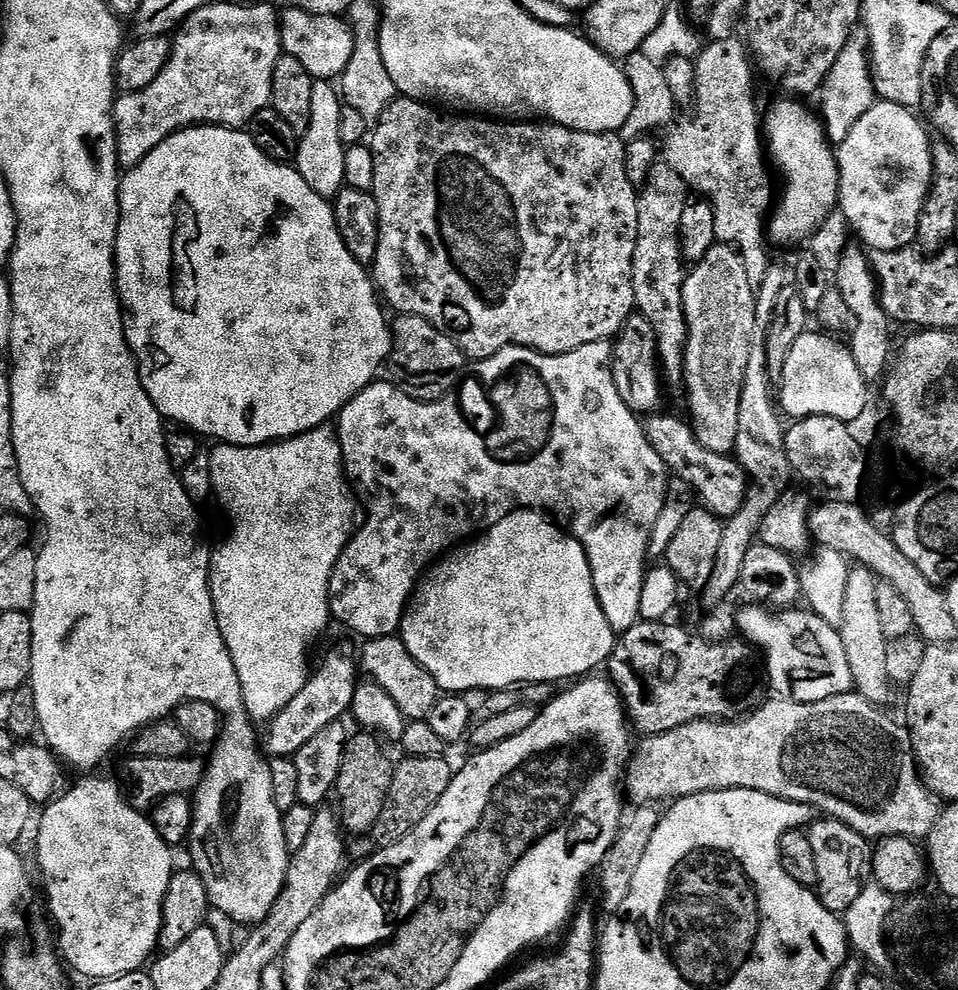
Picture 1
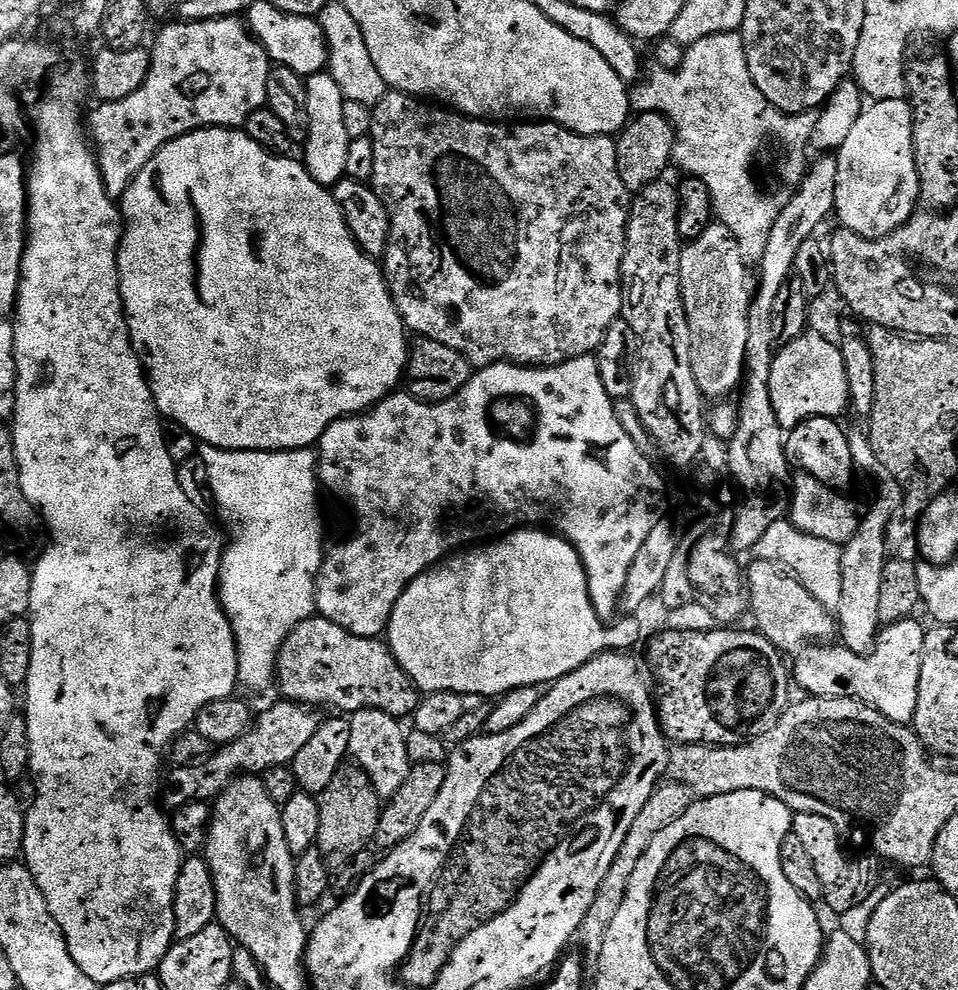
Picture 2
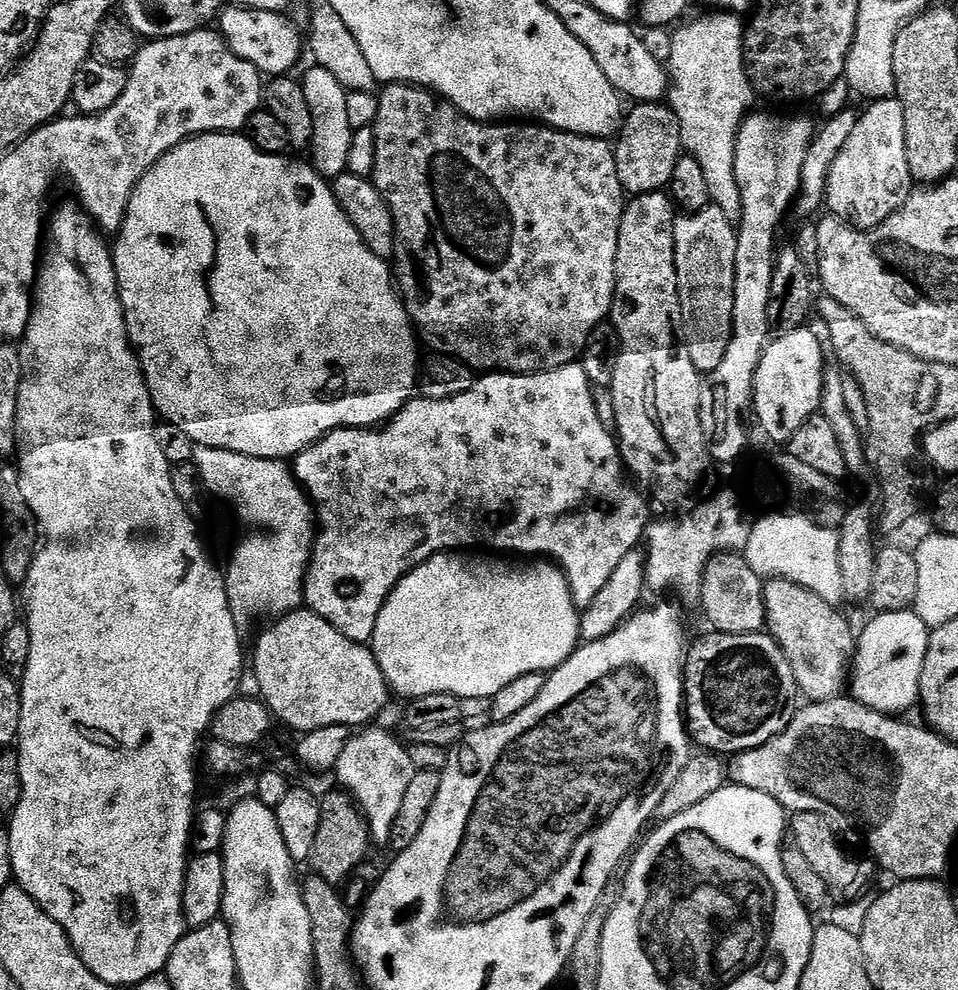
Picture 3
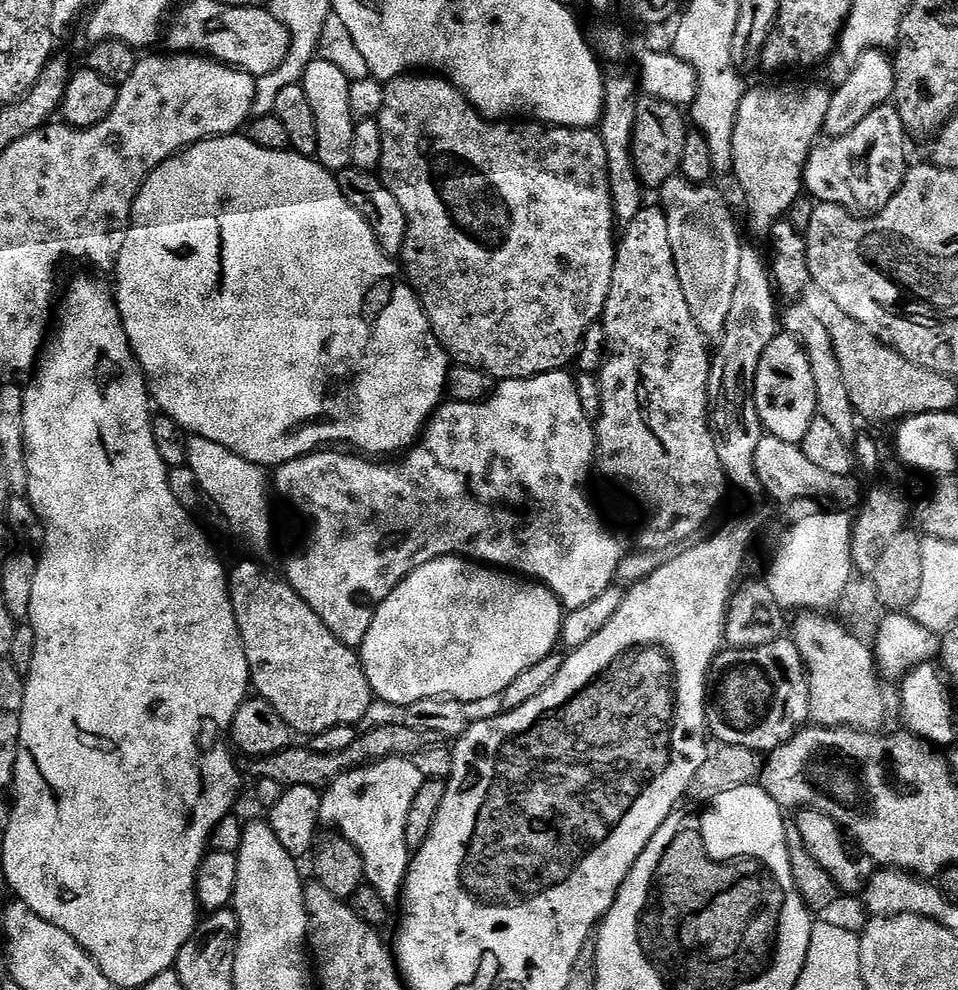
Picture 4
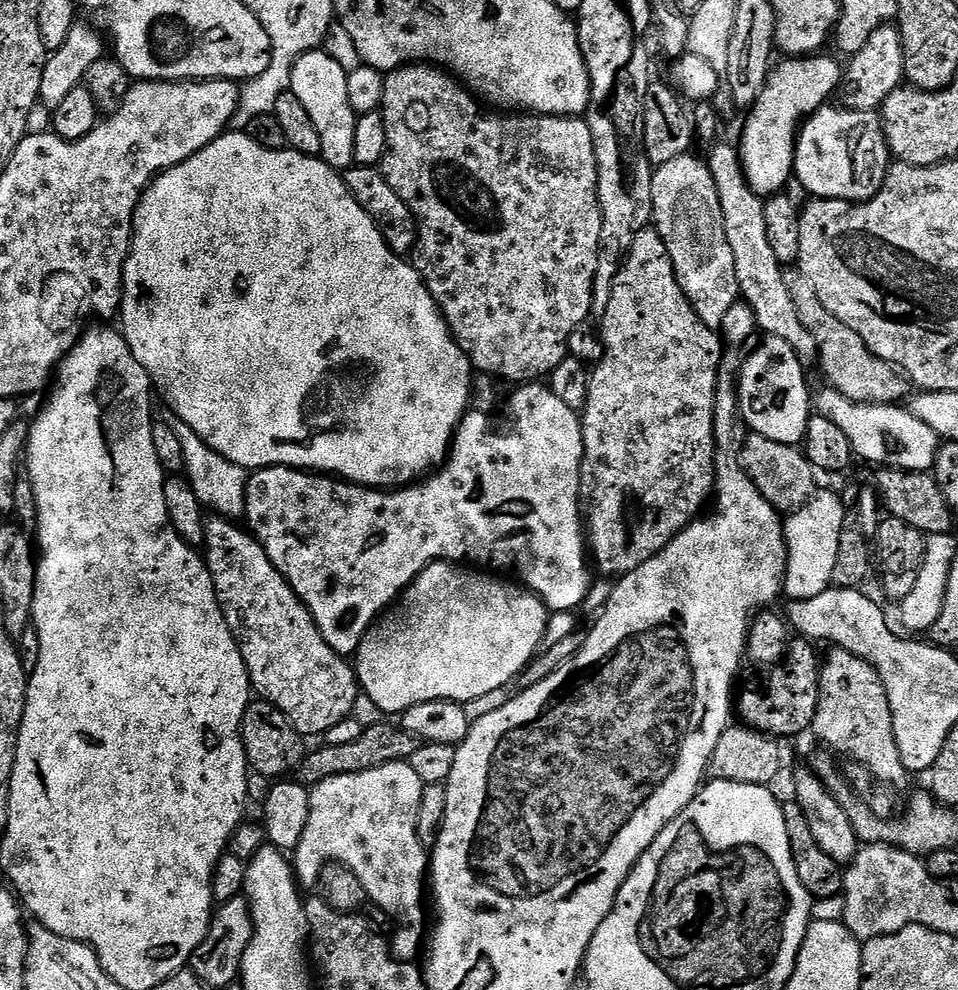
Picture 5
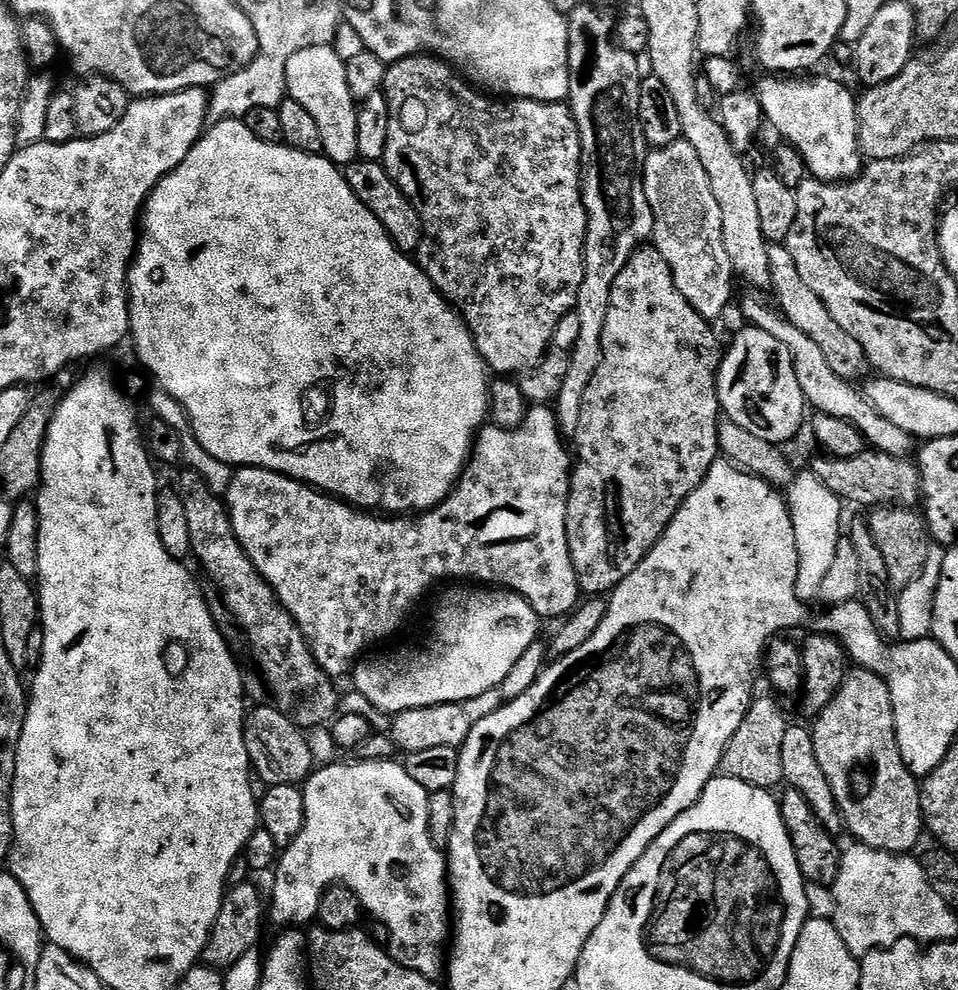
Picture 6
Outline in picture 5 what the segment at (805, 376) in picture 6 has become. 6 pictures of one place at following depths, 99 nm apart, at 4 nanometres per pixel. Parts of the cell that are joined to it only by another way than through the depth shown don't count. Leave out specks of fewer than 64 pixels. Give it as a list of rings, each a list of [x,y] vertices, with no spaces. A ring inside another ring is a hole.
[[[823,386],[814,392],[814,412],[822,418],[830,418],[850,438],[853,457],[865,460],[881,469],[900,469],[908,472],[931,473],[936,467],[936,455],[940,453],[940,435],[922,418],[900,404],[863,404],[838,394],[831,386]]]

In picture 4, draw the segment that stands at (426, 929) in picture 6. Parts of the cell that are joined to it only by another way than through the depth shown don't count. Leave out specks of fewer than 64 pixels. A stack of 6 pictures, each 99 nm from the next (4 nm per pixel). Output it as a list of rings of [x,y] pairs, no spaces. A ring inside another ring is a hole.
[[[389,756],[337,777],[320,797],[321,825],[346,837],[358,850],[358,854],[362,854],[365,881],[372,884],[374,890],[387,902],[399,901],[404,891],[404,879],[408,876],[410,863],[410,850],[406,846],[406,818],[410,814],[410,802],[414,802],[414,794],[418,794],[424,782],[425,778],[418,772],[412,758]]]

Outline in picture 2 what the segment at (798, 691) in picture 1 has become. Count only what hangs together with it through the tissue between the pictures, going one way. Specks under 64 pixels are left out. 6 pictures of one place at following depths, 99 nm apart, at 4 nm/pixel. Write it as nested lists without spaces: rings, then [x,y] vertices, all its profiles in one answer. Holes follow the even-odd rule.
[[[909,618],[885,624],[868,655],[852,653],[832,642],[812,642],[801,647],[794,664],[794,680],[812,698],[861,700],[896,724],[911,725],[918,706],[918,678],[922,678],[925,625]]]

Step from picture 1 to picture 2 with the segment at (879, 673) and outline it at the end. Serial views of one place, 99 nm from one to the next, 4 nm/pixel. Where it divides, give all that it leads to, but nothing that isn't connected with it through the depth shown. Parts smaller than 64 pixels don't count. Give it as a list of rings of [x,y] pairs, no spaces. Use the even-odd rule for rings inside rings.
[[[891,491],[884,492],[869,502],[868,509],[863,509],[862,519],[859,521],[855,534],[842,548],[842,598],[839,599],[834,617],[843,647],[860,655],[868,655],[872,651],[882,627],[878,618],[880,591],[882,591],[882,570],[888,565],[890,559],[884,535],[888,529],[888,523],[892,521],[893,516],[899,513],[900,504],[904,501],[903,492]]]

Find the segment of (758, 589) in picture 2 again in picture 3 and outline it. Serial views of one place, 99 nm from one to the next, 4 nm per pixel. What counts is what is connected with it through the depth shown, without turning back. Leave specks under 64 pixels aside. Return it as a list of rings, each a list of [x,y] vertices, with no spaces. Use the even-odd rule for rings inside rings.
[[[769,579],[765,583],[764,600],[767,631],[775,637],[790,658],[801,697],[808,702],[837,699],[843,693],[840,691],[843,688],[845,691],[849,683],[857,642],[856,632],[853,632],[849,622],[844,618],[842,610],[828,604],[818,594],[783,579]]]

